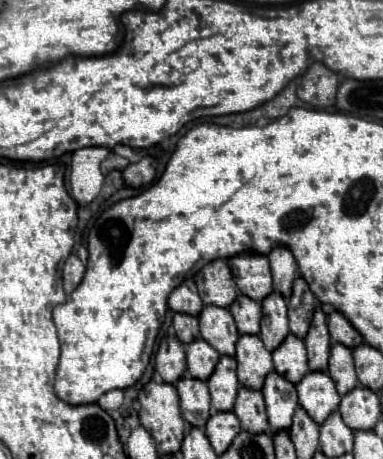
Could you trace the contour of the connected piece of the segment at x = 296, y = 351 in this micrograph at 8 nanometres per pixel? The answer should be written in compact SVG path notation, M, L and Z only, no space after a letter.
M288 334L288 338L284 338L284 342L272 352L272 356L274 370L292 384L298 384L300 378L310 370L304 340L296 338L294 334Z

